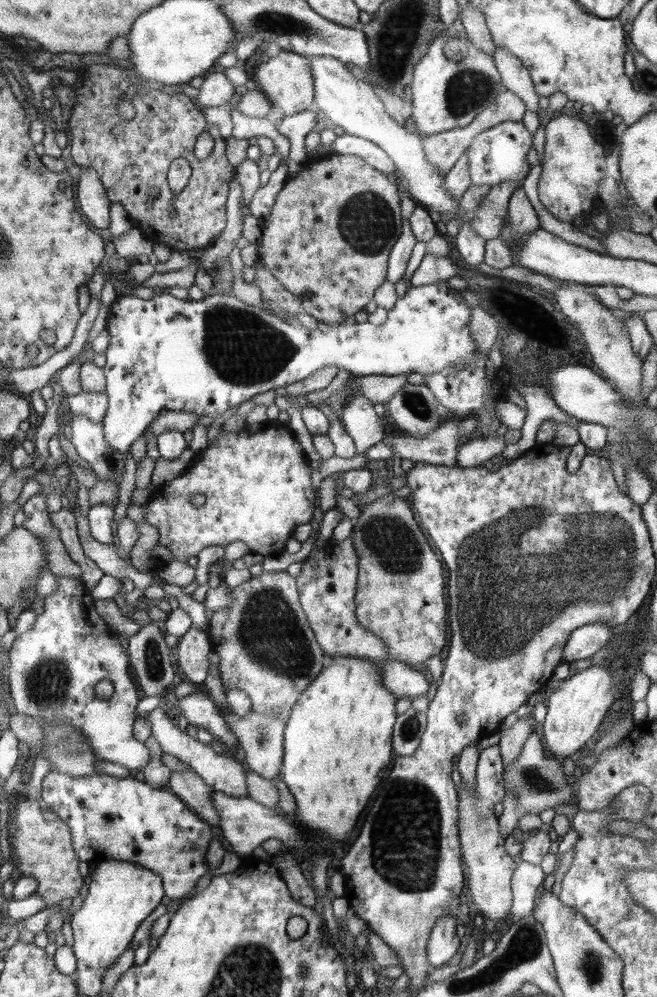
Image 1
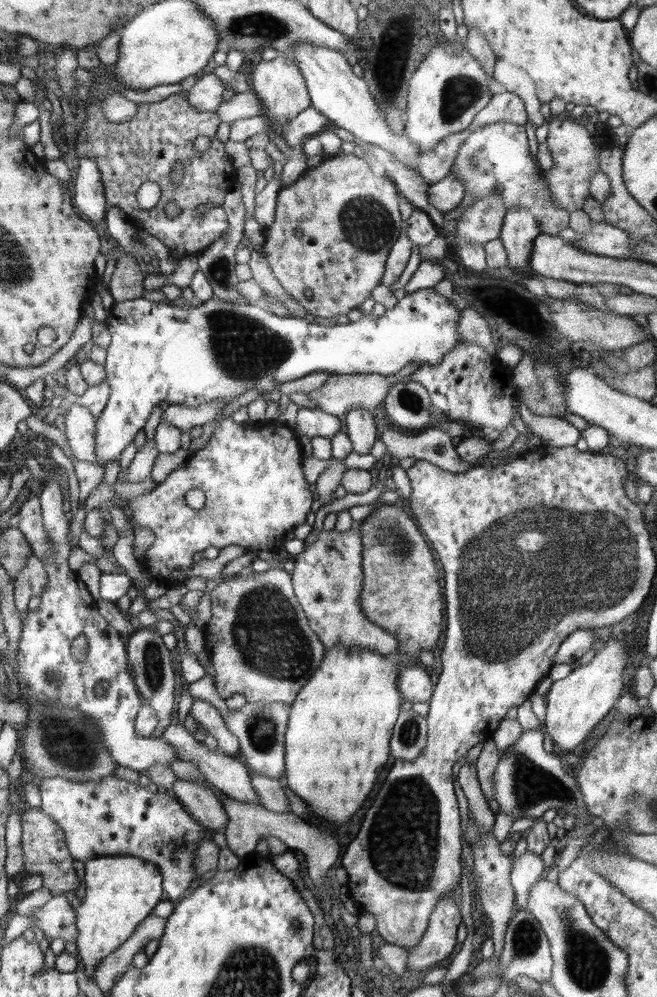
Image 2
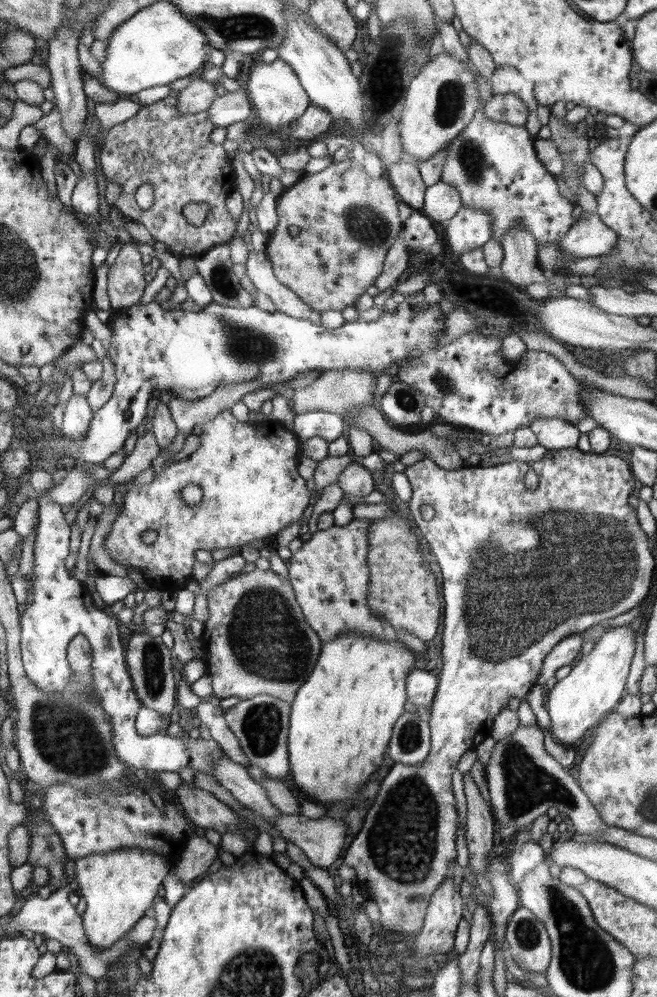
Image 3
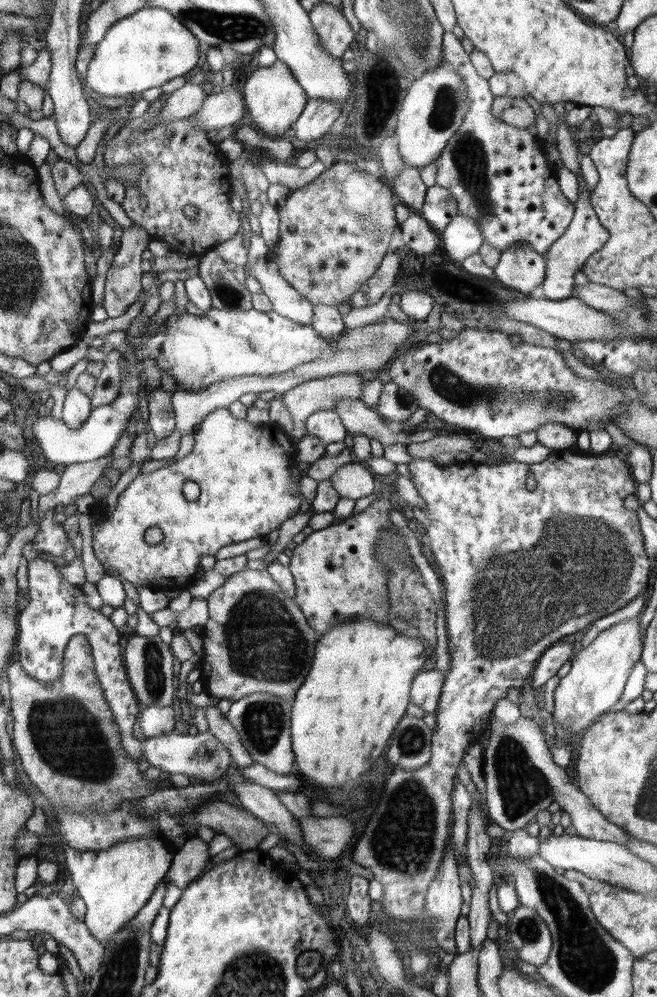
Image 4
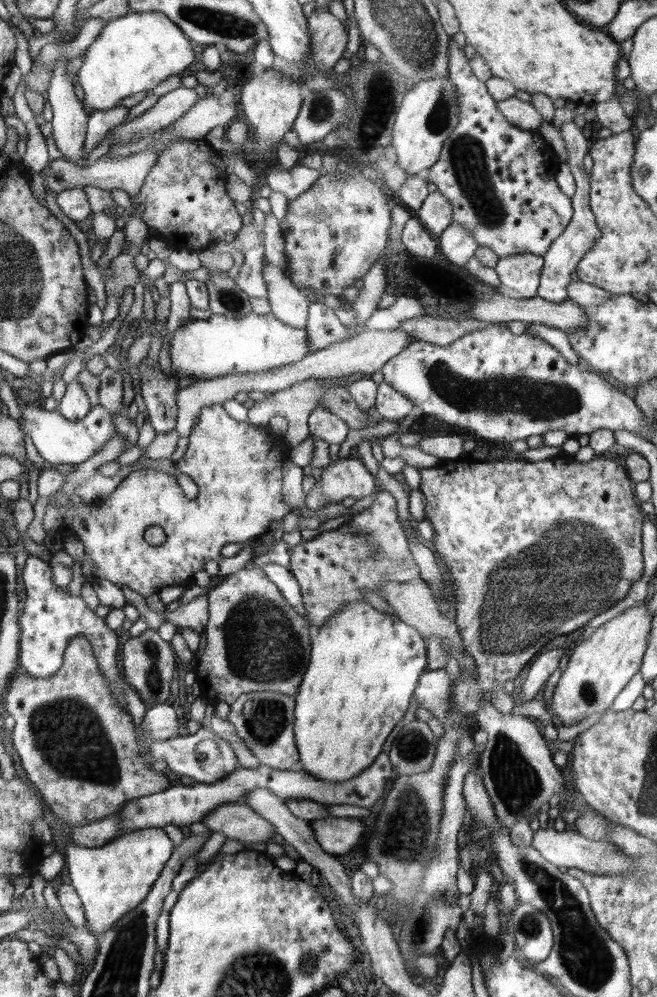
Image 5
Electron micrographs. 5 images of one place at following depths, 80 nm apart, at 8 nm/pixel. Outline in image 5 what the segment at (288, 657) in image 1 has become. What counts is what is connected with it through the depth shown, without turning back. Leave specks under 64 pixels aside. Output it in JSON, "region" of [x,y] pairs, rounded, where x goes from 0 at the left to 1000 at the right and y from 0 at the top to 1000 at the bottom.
{"region":[[[399,570],[368,571],[339,579],[326,590],[318,591],[314,599],[318,605],[318,622],[309,633],[314,636],[314,650],[295,672],[298,685],[307,691],[306,699],[312,704],[326,709],[333,704],[352,707],[365,697],[387,693],[449,698],[472,662],[475,639],[470,636],[470,624],[438,606]]]}

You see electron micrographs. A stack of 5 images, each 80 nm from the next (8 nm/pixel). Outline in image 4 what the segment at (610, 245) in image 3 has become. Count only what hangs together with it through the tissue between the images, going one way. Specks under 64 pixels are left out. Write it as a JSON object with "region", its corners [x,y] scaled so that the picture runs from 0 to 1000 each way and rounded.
{"region":[[[884,176],[880,177],[883,194],[874,204],[875,214],[858,235],[831,253],[830,280],[825,284],[828,297],[836,300],[857,300],[872,297],[871,279],[886,271],[892,261],[916,249],[927,238],[927,233],[913,225],[912,219],[900,205],[900,193]]]}

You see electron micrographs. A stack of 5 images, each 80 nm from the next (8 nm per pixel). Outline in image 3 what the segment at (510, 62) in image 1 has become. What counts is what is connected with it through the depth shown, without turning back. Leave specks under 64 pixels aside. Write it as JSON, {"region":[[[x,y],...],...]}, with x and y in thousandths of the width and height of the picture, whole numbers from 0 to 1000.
{"region":[[[764,65],[755,67],[747,76],[752,94],[778,94],[787,96],[804,107],[801,130],[811,138],[819,138],[823,123],[816,114],[820,105],[811,93],[811,84],[788,72],[787,68]]]}

